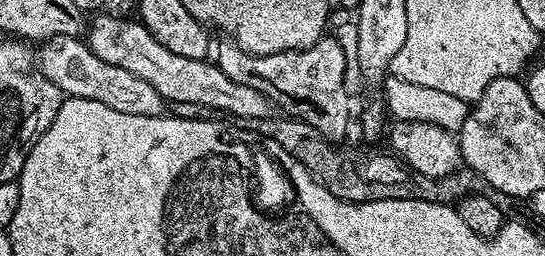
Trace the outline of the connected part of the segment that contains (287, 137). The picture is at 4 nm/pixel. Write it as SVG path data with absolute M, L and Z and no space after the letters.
M269 116L264 119L241 119L243 130L253 130L259 137L274 139L296 159L296 163L304 163L308 171L317 179L336 199L341 201L383 201L384 199L412 199L413 201L427 201L453 206L464 197L471 197L474 193L483 193L496 207L500 207L503 215L514 213L519 202L513 197L496 191L488 182L479 179L470 169L460 167L454 173L443 177L433 177L423 173L413 172L409 165L397 155L386 153L369 153L366 149L341 149L341 144L327 141L317 136L314 128L308 123L297 120L291 116L281 116L282 119Z

